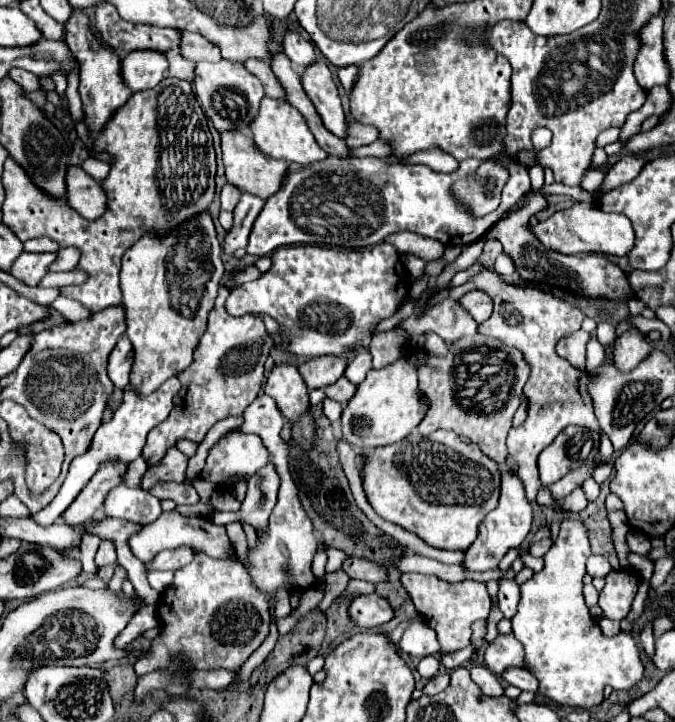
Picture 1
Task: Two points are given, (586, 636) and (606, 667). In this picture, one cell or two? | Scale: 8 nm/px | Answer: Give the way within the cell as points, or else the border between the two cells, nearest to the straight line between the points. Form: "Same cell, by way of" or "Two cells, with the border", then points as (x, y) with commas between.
Same cell, by way of (599, 651)

